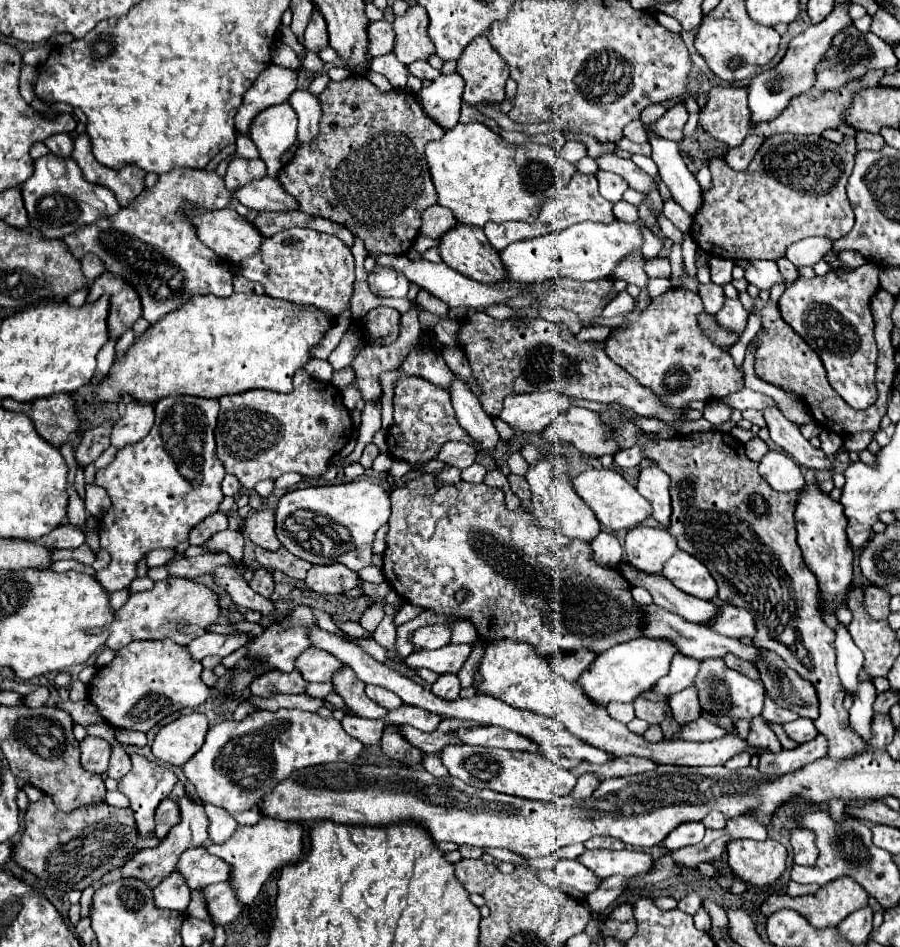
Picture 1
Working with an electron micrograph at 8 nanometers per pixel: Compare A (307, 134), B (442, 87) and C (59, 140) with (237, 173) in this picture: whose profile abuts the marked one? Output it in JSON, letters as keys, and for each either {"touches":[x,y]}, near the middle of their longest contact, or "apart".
{"A":"apart","B":"apart","C":"apart"}

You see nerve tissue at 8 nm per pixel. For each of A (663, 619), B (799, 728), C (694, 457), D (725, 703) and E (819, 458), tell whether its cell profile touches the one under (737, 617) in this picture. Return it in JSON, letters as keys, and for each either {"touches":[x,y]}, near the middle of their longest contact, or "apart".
{"A":{"touches":[722,634]},"B":"apart","C":{"touches":[750,614]},"D":"apart","E":"apart"}

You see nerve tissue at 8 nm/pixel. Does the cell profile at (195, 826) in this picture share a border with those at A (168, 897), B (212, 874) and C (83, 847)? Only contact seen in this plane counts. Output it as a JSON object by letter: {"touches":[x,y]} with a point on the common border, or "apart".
{"A":{"touches":[163,878]},"B":{"touches":[184,851]},"C":{"touches":[128,859]}}

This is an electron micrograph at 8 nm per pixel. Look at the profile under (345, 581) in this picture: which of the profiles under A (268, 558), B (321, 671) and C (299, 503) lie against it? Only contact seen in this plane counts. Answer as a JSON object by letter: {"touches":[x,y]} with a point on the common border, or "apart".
{"A":{"touches":[307,572]},"B":"apart","C":{"touches":[335,562]}}

